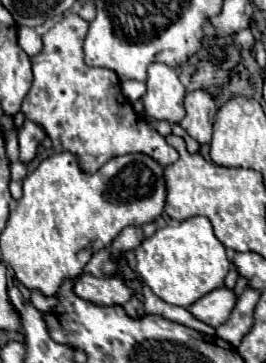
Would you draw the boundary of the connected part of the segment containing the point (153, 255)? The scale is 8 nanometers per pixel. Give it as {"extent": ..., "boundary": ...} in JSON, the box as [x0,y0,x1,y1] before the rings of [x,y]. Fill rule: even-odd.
{"extent":[136,216,230,306],"boundary":[[[194,216],[182,222],[158,228],[136,250],[136,272],[152,292],[168,304],[190,306],[198,298],[224,286],[224,276],[230,270],[226,248],[214,236],[212,224],[204,216]]]}

